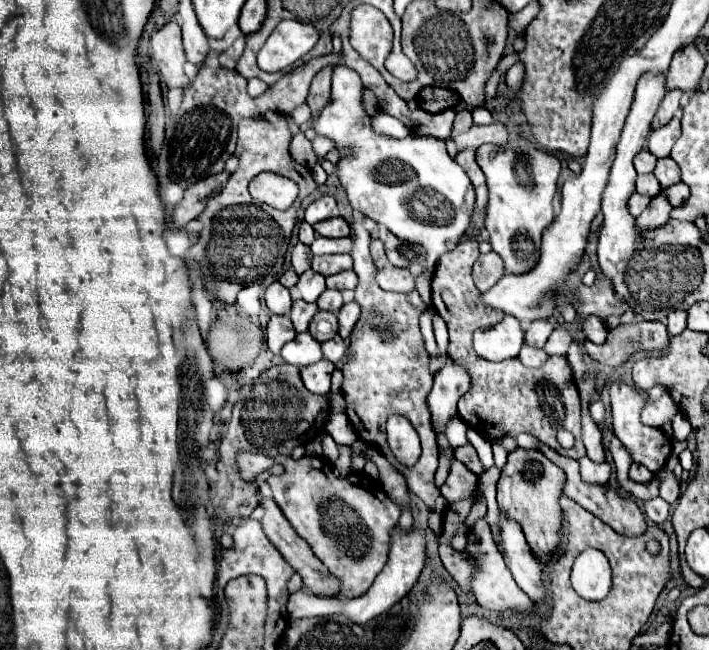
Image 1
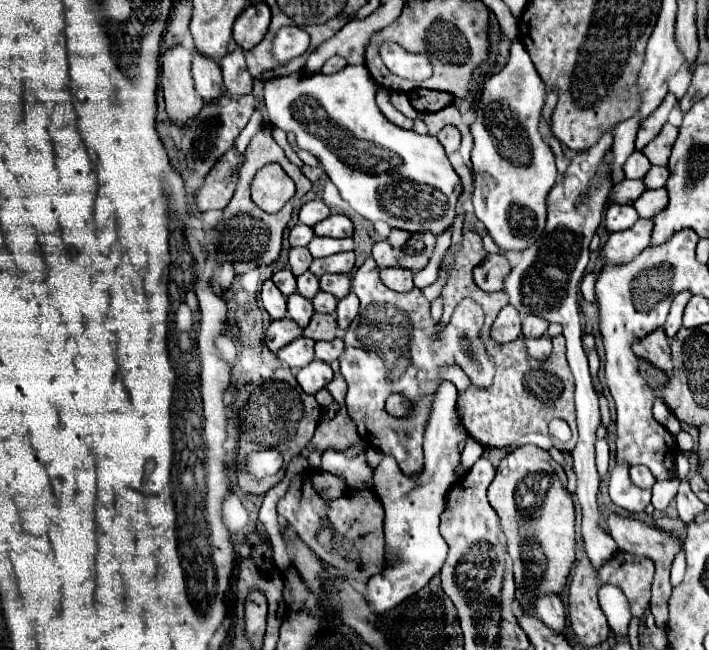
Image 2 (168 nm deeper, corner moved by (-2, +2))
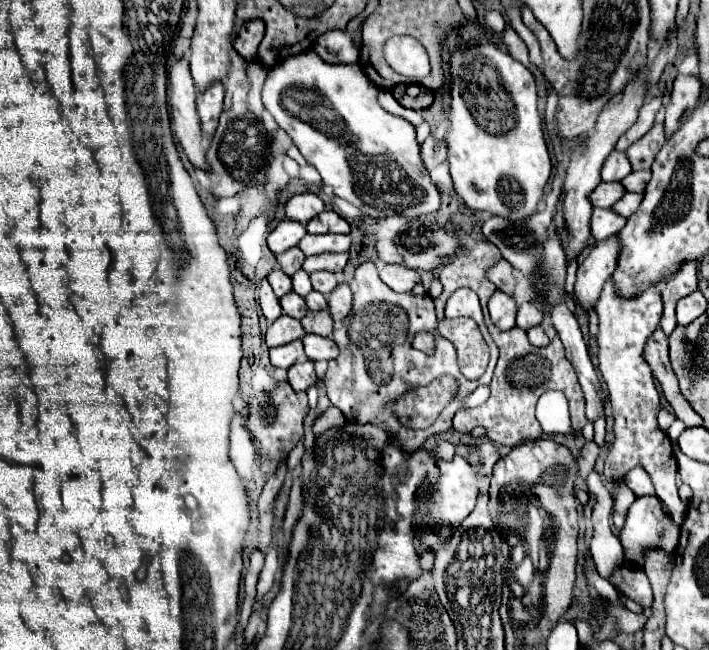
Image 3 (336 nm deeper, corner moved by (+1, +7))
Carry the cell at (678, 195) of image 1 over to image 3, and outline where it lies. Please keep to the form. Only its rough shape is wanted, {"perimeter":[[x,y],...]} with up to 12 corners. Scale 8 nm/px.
{"perimeter":[[624,194],[612,206],[616,214],[630,218],[642,202],[642,194]]}

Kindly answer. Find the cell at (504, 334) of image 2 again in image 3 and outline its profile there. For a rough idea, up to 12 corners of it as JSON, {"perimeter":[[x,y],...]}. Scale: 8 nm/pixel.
{"perimeter":[[496,290],[488,300],[492,322],[500,330],[516,326],[516,302]]}

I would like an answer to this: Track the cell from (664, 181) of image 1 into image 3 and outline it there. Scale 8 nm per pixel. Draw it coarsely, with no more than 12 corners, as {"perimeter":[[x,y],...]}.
{"perimeter":[[650,172],[628,174],[620,184],[626,192],[644,192]]}

